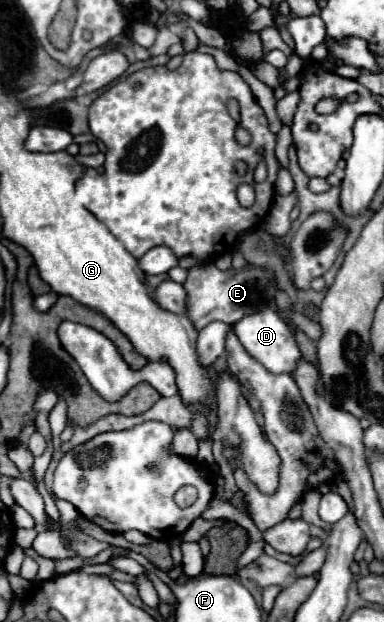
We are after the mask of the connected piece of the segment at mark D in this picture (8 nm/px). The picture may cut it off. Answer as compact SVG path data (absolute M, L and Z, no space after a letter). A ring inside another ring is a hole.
M269 308L261 310L261 312L255 312L251 316L245 316L241 318L235 326L233 326L239 342L245 346L245 350L257 360L261 362L269 372L275 372L275 374L281 374L281 372L291 372L301 356L299 352L299 346L293 338L293 332L291 328L281 320L281 316Z

